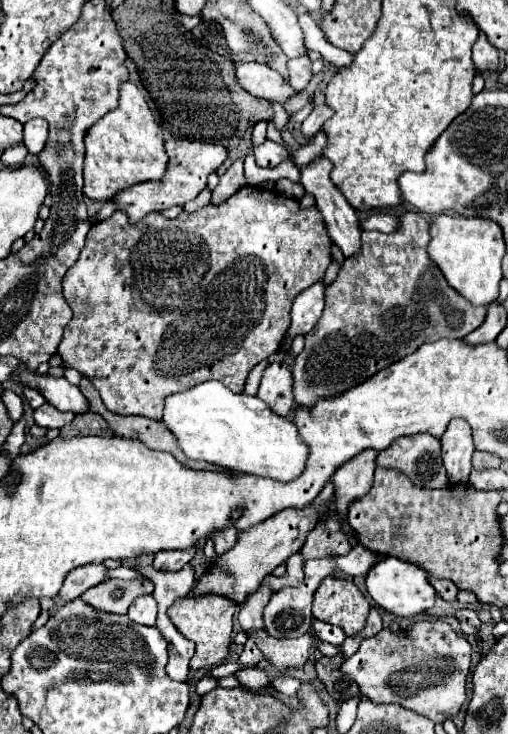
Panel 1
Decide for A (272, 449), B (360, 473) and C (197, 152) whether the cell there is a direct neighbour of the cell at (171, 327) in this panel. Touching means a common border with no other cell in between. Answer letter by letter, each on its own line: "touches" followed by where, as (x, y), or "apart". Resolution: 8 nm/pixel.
A: touches (197, 385)
B: apart
C: touches (139, 219)

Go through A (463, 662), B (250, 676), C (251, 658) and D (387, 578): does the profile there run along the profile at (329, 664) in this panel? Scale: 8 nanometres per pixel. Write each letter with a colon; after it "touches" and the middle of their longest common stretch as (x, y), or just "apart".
A: touches (351, 678)
B: apart
C: apart
D: apart

